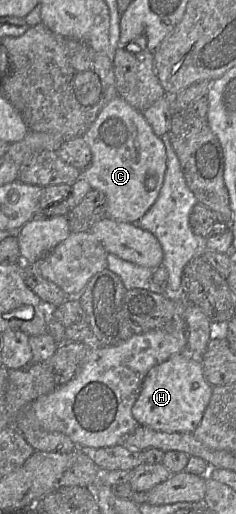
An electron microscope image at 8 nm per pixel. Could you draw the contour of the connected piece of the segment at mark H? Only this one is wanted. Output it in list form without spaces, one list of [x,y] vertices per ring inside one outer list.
[[[176,354],[148,371],[131,412],[140,426],[166,433],[192,433],[201,422],[211,399],[212,389],[213,387],[204,377],[200,361],[191,359],[188,354]]]

